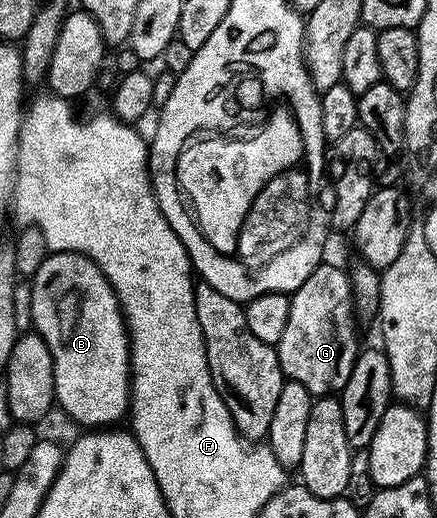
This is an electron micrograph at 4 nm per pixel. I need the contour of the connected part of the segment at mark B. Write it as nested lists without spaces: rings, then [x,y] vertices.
[[[51,252],[47,259],[37,268],[37,272],[30,279],[31,300],[33,302],[33,330],[40,334],[53,356],[53,376],[55,377],[55,401],[58,409],[63,409],[75,422],[80,422],[83,428],[111,428],[128,417],[131,400],[131,340],[128,323],[123,320],[123,309],[119,306],[119,297],[113,292],[109,280],[103,275],[103,270],[91,258],[84,254],[70,252]]]

